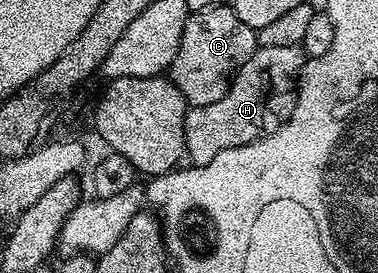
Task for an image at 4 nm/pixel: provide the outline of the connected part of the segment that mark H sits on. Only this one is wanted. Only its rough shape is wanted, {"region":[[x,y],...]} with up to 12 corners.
{"region":[[257,46],[222,101],[188,107],[201,167],[272,135],[292,114],[301,46]]}

